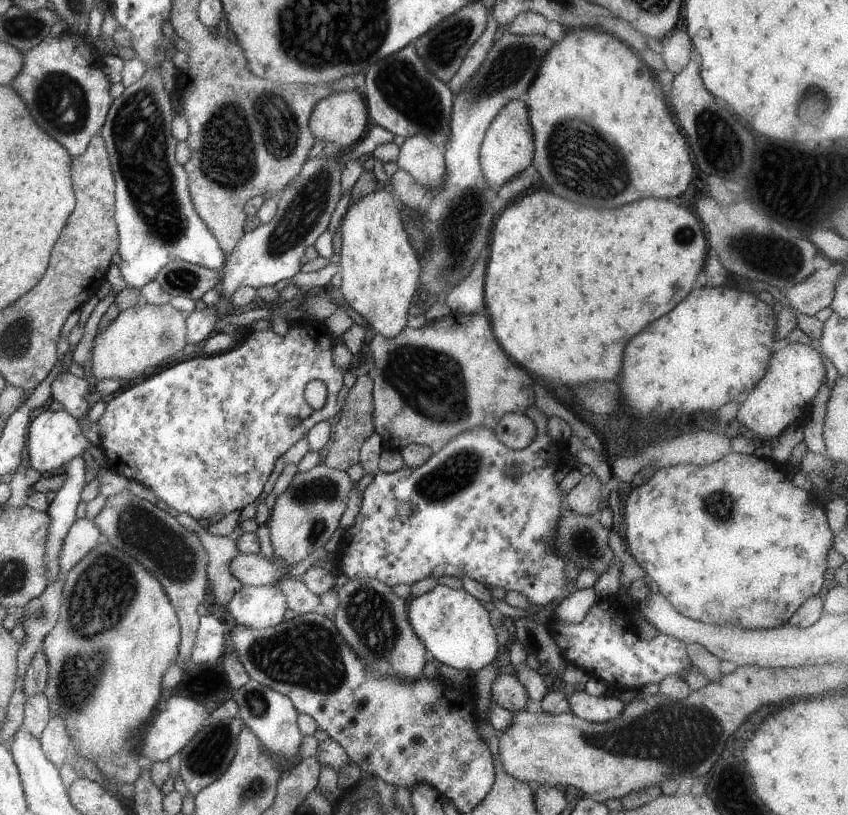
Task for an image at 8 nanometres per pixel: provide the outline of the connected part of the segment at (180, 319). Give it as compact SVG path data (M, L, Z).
M141 302L135 307L119 311L111 324L96 332L91 351L91 372L98 380L127 381L129 374L144 374L145 368L162 366L166 359L181 350L185 344L186 313L171 305L154 305Z

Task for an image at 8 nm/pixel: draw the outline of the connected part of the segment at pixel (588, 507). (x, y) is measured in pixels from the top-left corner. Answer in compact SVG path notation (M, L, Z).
M589 472L563 496L564 504L570 512L581 515L595 515L600 500L599 478Z

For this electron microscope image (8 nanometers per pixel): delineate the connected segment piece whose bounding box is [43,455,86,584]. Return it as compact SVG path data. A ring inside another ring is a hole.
M81 455L69 460L65 464L63 484L54 492L55 496L46 509L49 526L45 534L43 566L45 566L47 584L51 584L61 571L58 565L58 554L68 528L75 522L75 508L80 501L79 493L86 484L83 481L83 472L85 472L85 464Z

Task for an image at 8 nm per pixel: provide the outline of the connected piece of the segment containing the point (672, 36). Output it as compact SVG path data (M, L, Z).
M673 27L673 30L661 40L661 53L665 69L677 74L689 62L691 56L689 35L683 30Z

